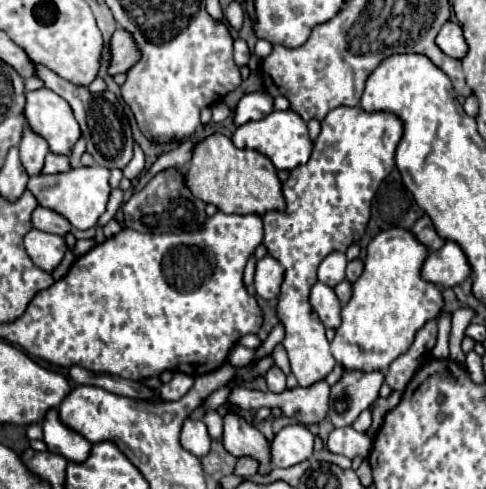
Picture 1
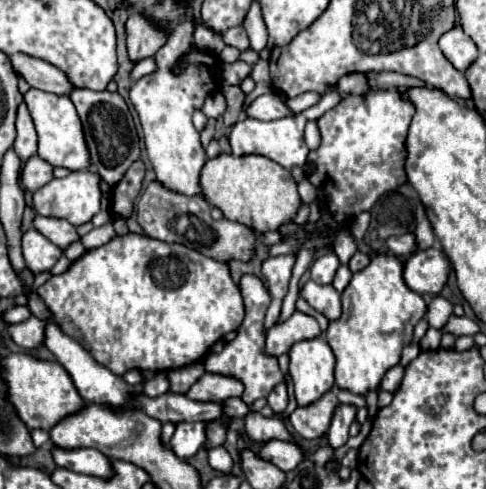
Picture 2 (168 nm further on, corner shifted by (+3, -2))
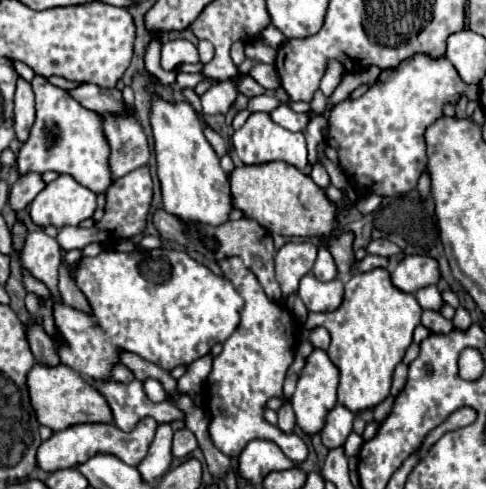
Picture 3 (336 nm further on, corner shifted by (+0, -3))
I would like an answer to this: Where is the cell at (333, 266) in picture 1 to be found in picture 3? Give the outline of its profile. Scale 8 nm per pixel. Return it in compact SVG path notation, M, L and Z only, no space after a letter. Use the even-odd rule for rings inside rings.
M320 248L320 250L318 250L318 258L316 258L316 262L314 262L312 274L314 274L320 282L330 282L330 280L334 280L334 278L338 276L334 258L332 258L332 254L328 252L328 248Z

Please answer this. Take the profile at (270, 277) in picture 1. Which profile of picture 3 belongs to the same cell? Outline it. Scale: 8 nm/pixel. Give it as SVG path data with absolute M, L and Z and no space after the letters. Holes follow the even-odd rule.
M288 242L276 254L276 280L282 288L280 304L286 304L288 296L298 290L298 282L304 274L308 274L316 260L316 246L302 242Z

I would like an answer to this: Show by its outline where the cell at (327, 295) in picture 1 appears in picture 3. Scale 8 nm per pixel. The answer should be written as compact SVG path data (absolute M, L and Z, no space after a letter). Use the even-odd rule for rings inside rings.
M306 274L300 280L298 296L310 312L334 312L342 304L344 284L338 278L330 282L320 282L314 278L314 274Z

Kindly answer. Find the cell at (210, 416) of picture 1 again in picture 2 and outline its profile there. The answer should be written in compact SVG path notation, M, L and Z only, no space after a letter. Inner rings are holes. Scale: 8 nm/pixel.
M215 447L215 449L209 449L209 465L219 473L231 473L233 459L225 451L225 447Z

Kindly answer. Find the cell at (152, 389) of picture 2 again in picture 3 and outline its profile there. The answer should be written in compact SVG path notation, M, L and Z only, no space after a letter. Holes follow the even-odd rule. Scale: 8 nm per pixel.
M146 380L144 382L144 392L152 402L164 402L166 400L166 392L164 392L162 384L156 382L156 380Z

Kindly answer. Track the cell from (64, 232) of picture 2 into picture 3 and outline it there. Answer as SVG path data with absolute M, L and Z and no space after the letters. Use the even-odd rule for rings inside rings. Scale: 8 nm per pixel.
M142 166L128 176L114 180L110 188L106 190L106 212L100 222L96 222L92 228L80 228L80 226L62 226L58 230L56 242L64 250L82 250L90 242L98 244L110 244L110 240L120 240L120 238L134 238L138 236L144 226L146 226L146 214L152 202L152 178L148 172L148 166Z

